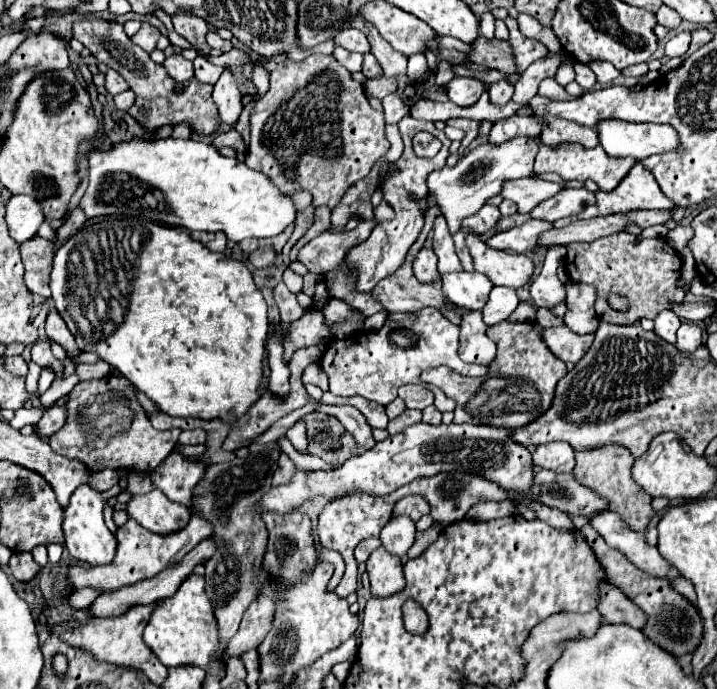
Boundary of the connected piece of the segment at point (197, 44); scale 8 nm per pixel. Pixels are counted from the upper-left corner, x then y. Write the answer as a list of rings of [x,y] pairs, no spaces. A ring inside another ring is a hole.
[[[179,9],[171,19],[179,35],[183,35],[197,51],[209,55],[209,45],[205,43],[205,31],[209,31],[209,27],[205,21],[201,21],[201,17],[193,17],[193,13],[185,13],[185,9]]]

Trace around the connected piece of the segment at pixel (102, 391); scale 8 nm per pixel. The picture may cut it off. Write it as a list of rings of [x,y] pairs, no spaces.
[[[119,375],[119,385],[111,385],[109,377],[99,379],[99,381],[81,381],[73,387],[73,391],[67,395],[65,409],[69,413],[65,425],[51,435],[51,449],[59,455],[65,455],[69,459],[79,459],[83,461],[89,469],[103,469],[103,467],[113,467],[113,469],[125,469],[125,471],[153,471],[177,445],[177,439],[181,435],[181,429],[167,429],[167,431],[157,431],[141,403],[137,401],[137,389]]]

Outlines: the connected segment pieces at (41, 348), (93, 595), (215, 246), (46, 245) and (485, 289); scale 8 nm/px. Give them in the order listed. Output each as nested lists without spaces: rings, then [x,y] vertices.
[[[39,339],[39,341],[33,343],[33,349],[31,349],[31,361],[35,361],[35,363],[41,365],[41,367],[47,367],[47,365],[49,365],[49,367],[53,367],[55,371],[63,371],[61,361],[53,357],[47,339]]]
[[[85,588],[81,591],[73,592],[69,597],[68,603],[72,608],[88,608],[99,595],[99,591],[95,591],[95,589],[91,588]]]
[[[199,233],[197,237],[199,237],[199,241],[203,241],[205,247],[209,247],[211,251],[225,251],[225,247],[227,247],[227,237],[225,237],[225,233]]]
[[[33,237],[19,245],[21,259],[25,265],[25,285],[31,293],[51,297],[49,291],[49,269],[53,261],[53,243],[43,237]]]
[[[443,273],[441,275],[443,293],[445,297],[461,307],[467,309],[483,309],[489,297],[489,291],[493,289],[493,283],[481,275],[481,273]]]

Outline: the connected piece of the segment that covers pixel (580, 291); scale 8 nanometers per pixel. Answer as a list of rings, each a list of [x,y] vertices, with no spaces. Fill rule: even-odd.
[[[567,283],[565,291],[567,291],[565,325],[577,334],[595,333],[599,327],[593,309],[595,291],[589,285],[581,283]]]

